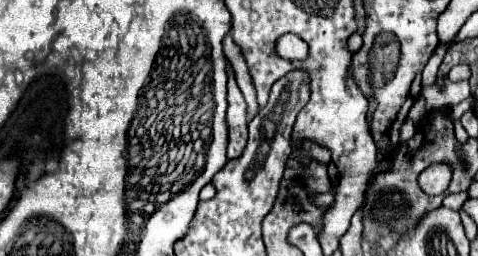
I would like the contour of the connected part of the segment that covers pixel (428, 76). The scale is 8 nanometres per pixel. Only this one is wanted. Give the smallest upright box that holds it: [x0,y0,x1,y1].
[421,45,449,87]

